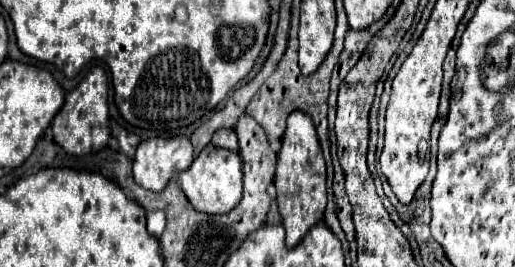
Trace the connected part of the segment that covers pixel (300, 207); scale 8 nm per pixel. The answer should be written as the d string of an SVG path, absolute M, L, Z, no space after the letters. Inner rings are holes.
M293 111L287 119L287 131L283 137L283 147L279 151L275 187L277 187L277 205L283 217L283 227L287 231L287 247L295 247L307 231L323 219L323 211L327 205L327 189L325 189L325 159L319 147L319 139L315 133L315 125L309 115L303 111Z

